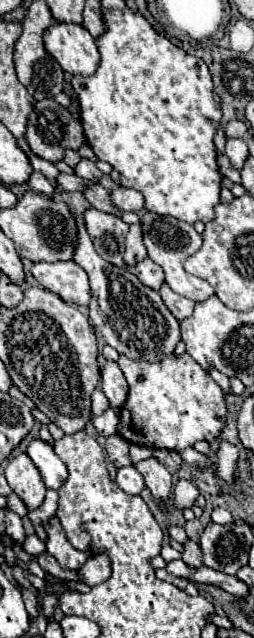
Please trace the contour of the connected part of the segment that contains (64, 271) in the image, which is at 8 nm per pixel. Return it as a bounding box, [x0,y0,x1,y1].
[30,260,92,306]

